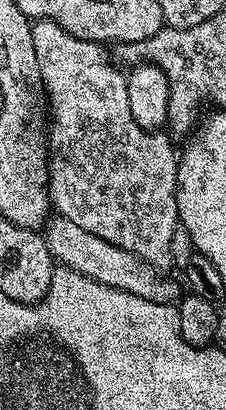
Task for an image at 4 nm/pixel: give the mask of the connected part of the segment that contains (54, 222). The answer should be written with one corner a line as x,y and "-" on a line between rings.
53,215
47,221
42,235
57,265
73,269
91,280
134,294
135,297
146,298
147,301
154,301
156,304
167,304
177,299
178,291
176,292
172,283
161,277
163,275
159,269
138,258
137,255
130,254
128,250
123,250
122,247
114,246
105,239
87,233
82,226
75,225
64,216

